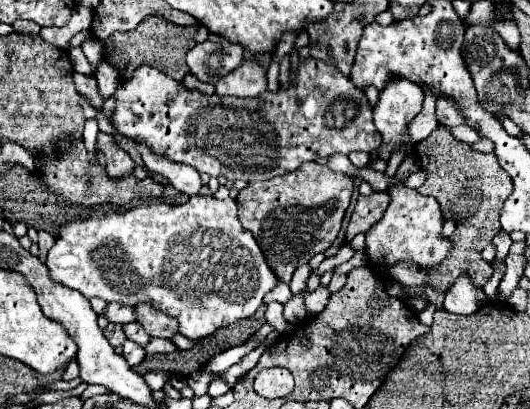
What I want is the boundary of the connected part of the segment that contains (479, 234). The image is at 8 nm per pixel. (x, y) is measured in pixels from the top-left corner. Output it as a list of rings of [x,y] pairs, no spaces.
[[[438,124],[426,140],[414,144],[414,148],[422,162],[422,170],[426,172],[426,182],[418,188],[418,192],[432,194],[440,202],[444,218],[456,218],[458,228],[452,234],[456,246],[454,254],[450,254],[450,258],[432,272],[424,272],[411,262],[396,264],[392,268],[392,280],[409,287],[416,287],[417,280],[428,280],[436,292],[448,292],[458,276],[466,274],[476,288],[482,288],[492,274],[492,266],[482,258],[482,250],[500,230],[502,206],[512,190],[510,176],[498,166],[498,158],[494,158],[494,154],[476,152],[472,144],[456,140],[452,130],[442,124]]]

